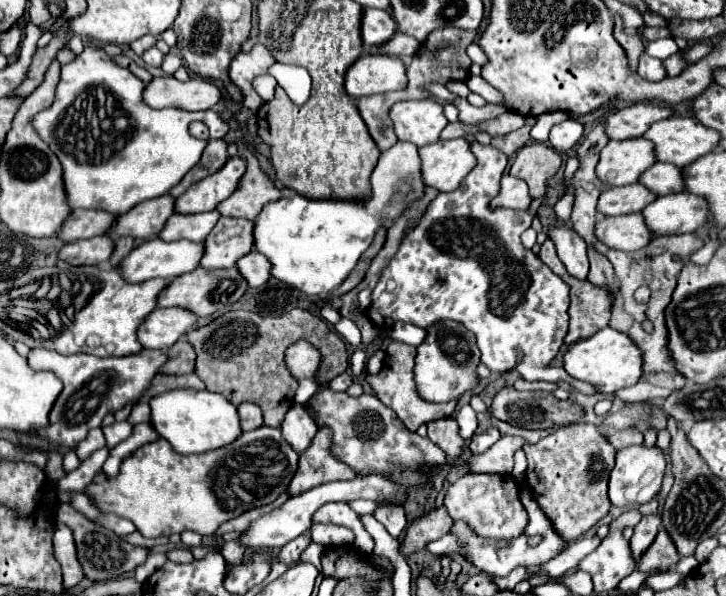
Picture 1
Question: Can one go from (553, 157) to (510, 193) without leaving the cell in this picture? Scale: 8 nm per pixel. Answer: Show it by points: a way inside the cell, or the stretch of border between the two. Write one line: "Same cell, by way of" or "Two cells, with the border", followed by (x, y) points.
Two cells, with the border (507, 173), (514, 175), (519, 179), (522, 179), (528, 185), (529, 195), (532, 197), (533, 201)

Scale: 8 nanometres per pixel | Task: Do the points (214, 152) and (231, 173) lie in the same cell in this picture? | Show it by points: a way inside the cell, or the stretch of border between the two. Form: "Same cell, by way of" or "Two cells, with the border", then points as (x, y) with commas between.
Two cells, with the border (176, 198), (183, 195), (193, 183), (199, 182), (207, 177), (207, 175), (212, 175), (219, 171), (221, 167), (225, 166), (230, 156)

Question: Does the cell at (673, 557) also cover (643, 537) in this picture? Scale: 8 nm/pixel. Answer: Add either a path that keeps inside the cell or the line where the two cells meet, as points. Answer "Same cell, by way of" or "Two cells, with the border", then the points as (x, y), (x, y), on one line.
Two cells, with the border (637, 565), (640, 563), (645, 551), (648, 551), (649, 547), (652, 546), (661, 527)

